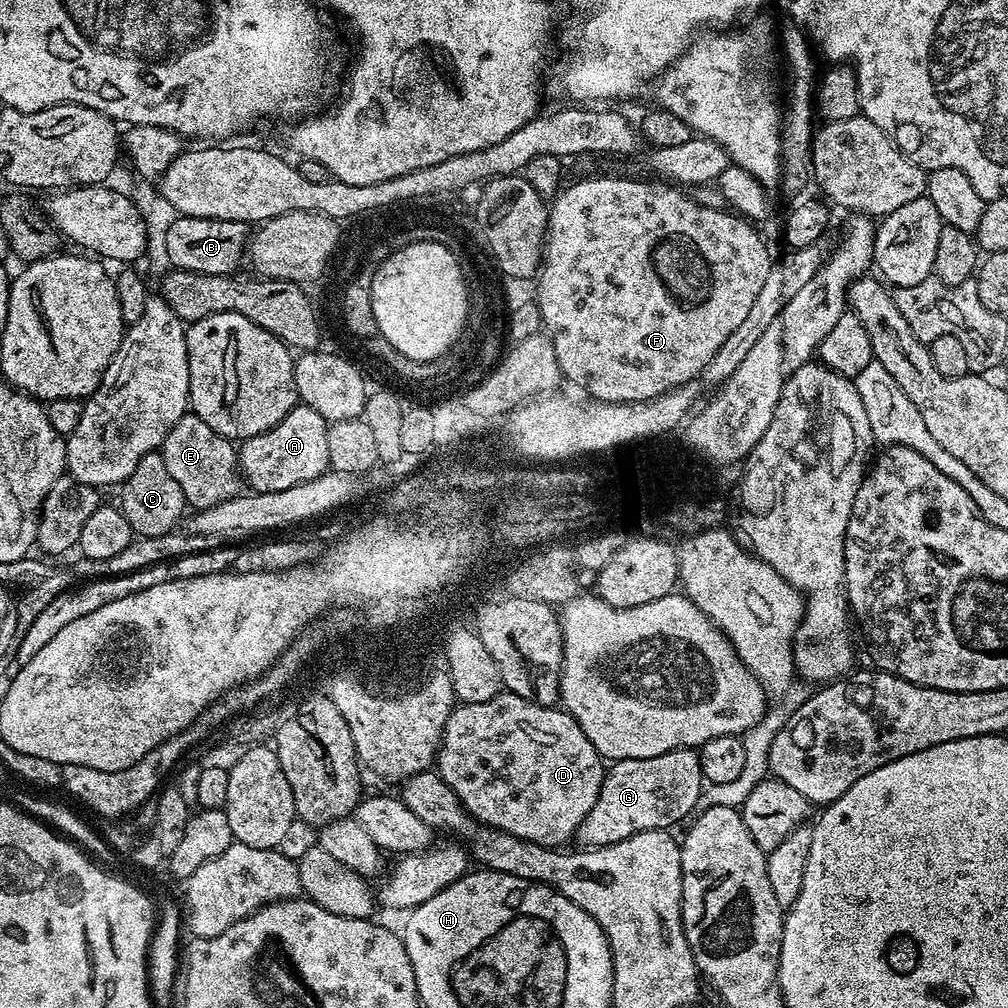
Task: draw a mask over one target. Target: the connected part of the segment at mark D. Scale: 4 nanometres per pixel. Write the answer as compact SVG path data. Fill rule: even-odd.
M504 690L501 691L499 696L490 698L490 702L460 704L453 707L450 718L444 727L444 737L440 739L438 771L440 778L446 781L450 786L450 790L454 790L454 794L460 799L460 804L463 806L464 811L473 820L481 824L487 824L490 828L496 828L499 832L508 832L511 836L517 836L523 840L532 840L535 844L560 846L563 845L560 843L567 836L571 837L575 833L581 821L584 820L588 811L591 810L600 793L600 783L604 781L606 768L602 763L600 753L596 751L596 747L590 742L590 738L586 738L586 734L576 725L575 720L567 712L559 707L544 708L540 704L536 704L532 698L516 696L515 693Z

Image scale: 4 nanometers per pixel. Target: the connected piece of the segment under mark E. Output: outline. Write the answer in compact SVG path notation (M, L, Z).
M195 414L183 416L169 430L162 445L162 455L166 462L166 470L170 470L174 482L182 486L184 502L189 509L199 510L218 506L241 491L242 480L238 475L238 452L233 441L218 434L210 426L206 426L206 422L202 422L202 418L198 418Z

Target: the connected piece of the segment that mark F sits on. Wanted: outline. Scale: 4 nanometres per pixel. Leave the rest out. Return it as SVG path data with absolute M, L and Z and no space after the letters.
M602 176L598 180L580 180L568 189L565 187L551 201L548 209L546 243L538 269L538 279L535 281L537 284L534 303L540 309L543 331L550 337L554 354L557 355L561 377L585 388L588 391L585 393L594 400L649 400L664 392L670 392L677 386L695 381L706 362L714 358L718 346L722 346L722 342L726 342L726 338L730 338L730 334L738 330L738 326L742 326L742 318L750 314L750 306L754 306L754 298L758 298L758 290L762 290L762 282L766 282L766 274L774 263L773 257L768 257L763 240L752 230L751 223L739 215L730 216L720 208L700 205L691 195L683 196L679 187L667 188L664 185L667 183L658 183L662 184L647 184L644 180L614 180L610 176Z

